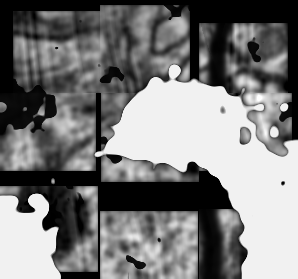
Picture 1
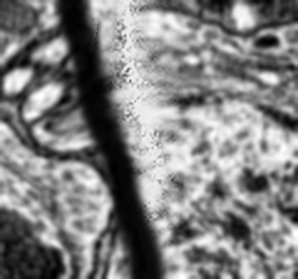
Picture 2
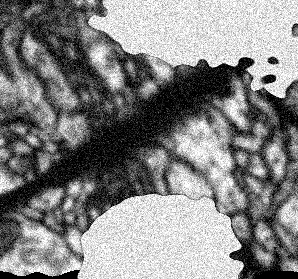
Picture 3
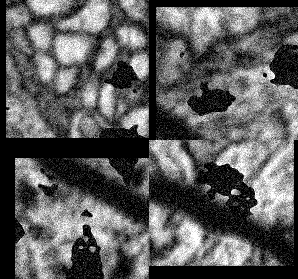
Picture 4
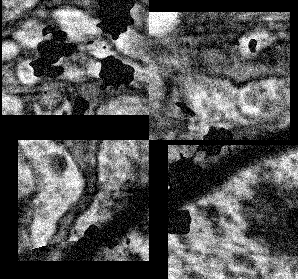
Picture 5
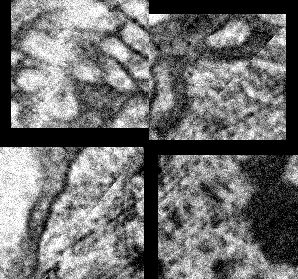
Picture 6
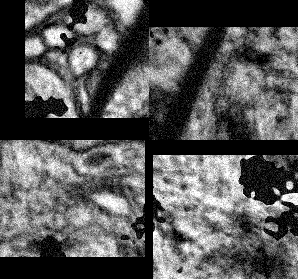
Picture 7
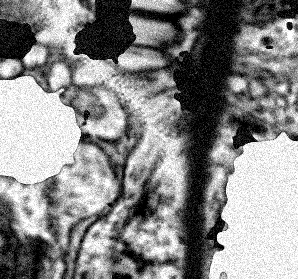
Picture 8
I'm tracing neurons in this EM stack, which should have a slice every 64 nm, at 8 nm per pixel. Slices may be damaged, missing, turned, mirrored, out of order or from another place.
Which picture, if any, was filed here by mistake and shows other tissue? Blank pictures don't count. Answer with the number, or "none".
3

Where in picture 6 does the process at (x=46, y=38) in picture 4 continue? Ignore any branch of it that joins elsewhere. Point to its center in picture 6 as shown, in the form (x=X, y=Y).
(x=141, y=41)

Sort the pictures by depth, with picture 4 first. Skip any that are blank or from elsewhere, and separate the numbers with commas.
4, 8, 2, 7, 5, 1, 6

